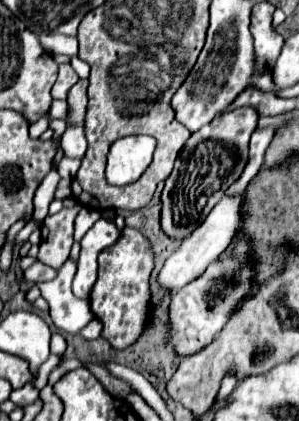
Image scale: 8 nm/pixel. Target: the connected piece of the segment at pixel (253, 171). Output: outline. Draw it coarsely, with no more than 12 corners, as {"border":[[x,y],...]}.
{"border":[[281,126],[257,128],[241,178],[225,192],[241,194],[259,174]]}

